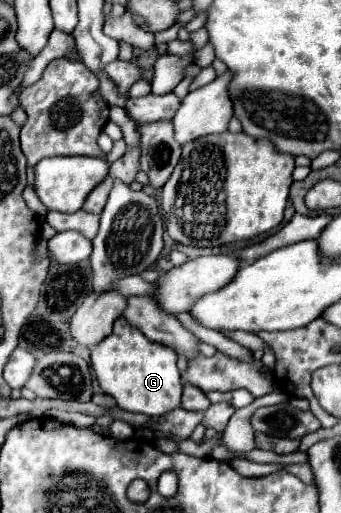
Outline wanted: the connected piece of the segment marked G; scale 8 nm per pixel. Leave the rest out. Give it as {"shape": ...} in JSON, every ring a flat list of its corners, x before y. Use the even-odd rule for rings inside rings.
{"shape":[[124,317,114,323,112,333,90,349,90,361,100,389,116,399,124,411,144,413,148,417,162,417,180,407,182,383,176,367,176,353,164,345,156,345,130,325]]}

